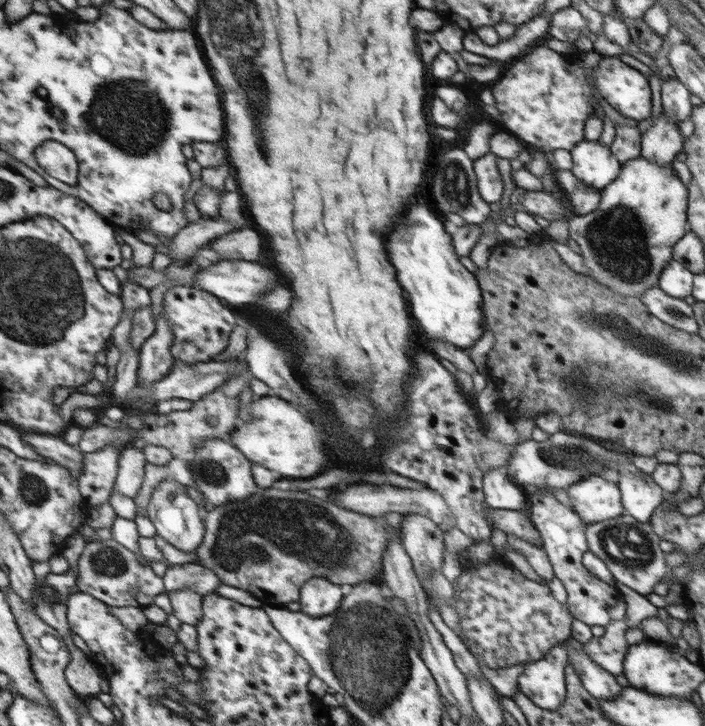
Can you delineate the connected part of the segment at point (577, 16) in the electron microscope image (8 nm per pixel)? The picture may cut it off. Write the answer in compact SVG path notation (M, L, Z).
M570 6L552 14L548 34L552 39L575 43L588 27L586 25L587 21L584 16Z

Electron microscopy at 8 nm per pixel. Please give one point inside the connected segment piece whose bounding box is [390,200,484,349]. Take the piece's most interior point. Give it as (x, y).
(446, 298)

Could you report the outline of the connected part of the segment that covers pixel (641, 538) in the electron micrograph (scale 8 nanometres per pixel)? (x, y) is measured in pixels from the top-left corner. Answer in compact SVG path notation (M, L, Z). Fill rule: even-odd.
M624 513L618 518L591 523L584 526L584 530L588 551L602 560L616 582L642 595L649 595L654 591L654 586L667 575L669 569L664 560L665 554L659 548L661 540L650 524L639 522Z

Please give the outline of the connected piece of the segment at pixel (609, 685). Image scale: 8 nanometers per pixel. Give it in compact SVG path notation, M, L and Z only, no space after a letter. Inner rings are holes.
M574 638L564 639L562 645L566 647L569 654L569 661L576 669L578 676L584 682L584 687L599 701L617 697L624 688L618 685L612 673L608 674L605 668L592 660L584 650L582 644Z

